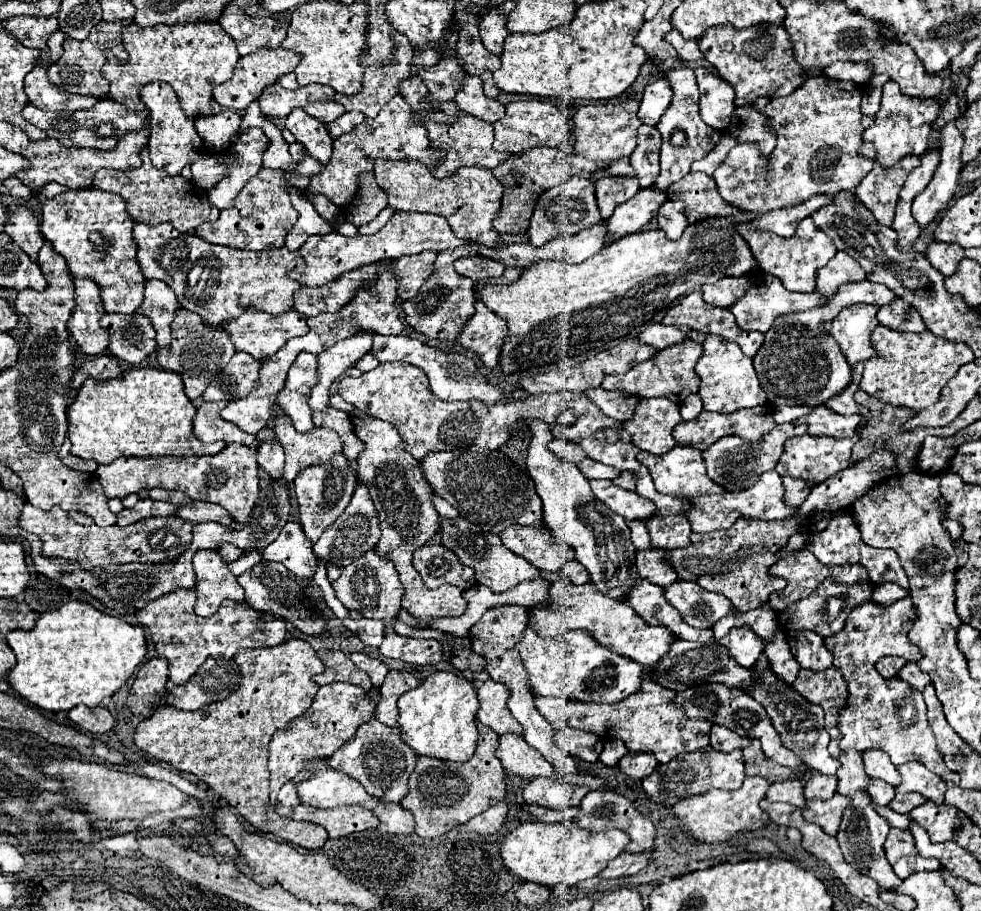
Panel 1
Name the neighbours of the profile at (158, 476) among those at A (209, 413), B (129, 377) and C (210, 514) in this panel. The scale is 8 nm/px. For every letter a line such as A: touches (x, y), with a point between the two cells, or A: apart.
A: touches (242, 444)
B: touches (161, 456)
C: touches (215, 504)

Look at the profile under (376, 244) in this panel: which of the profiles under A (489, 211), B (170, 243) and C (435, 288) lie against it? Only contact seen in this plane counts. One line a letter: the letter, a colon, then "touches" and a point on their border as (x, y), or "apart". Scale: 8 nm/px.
A: touches (436, 214)
B: touches (296, 269)
C: touches (452, 248)

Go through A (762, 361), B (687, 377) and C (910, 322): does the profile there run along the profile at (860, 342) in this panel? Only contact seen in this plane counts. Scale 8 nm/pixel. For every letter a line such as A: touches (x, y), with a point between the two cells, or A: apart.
A: touches (833, 319)
B: apart
C: touches (876, 316)

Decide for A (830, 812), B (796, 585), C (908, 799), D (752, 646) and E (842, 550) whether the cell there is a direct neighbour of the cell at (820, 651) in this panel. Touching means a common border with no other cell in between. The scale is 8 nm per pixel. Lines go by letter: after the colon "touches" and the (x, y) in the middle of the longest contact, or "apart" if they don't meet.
A: apart
B: apart
C: apart
D: apart
E: apart

